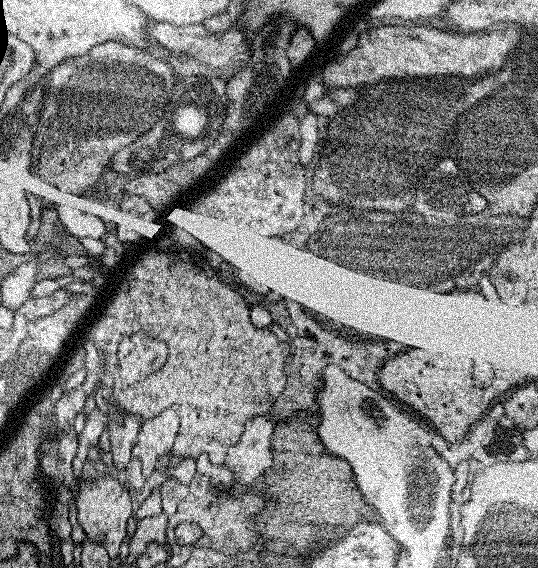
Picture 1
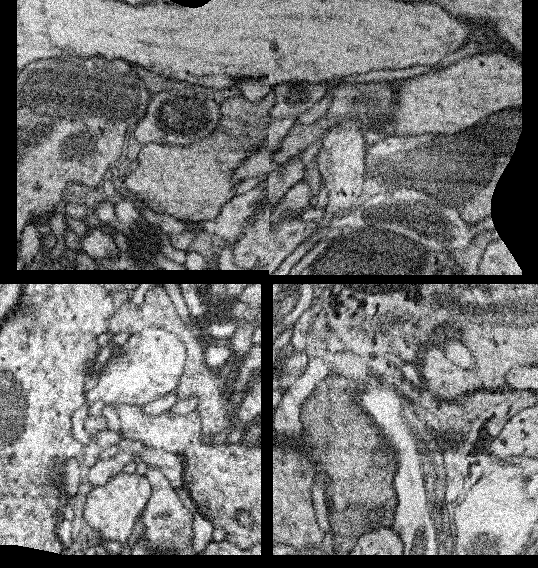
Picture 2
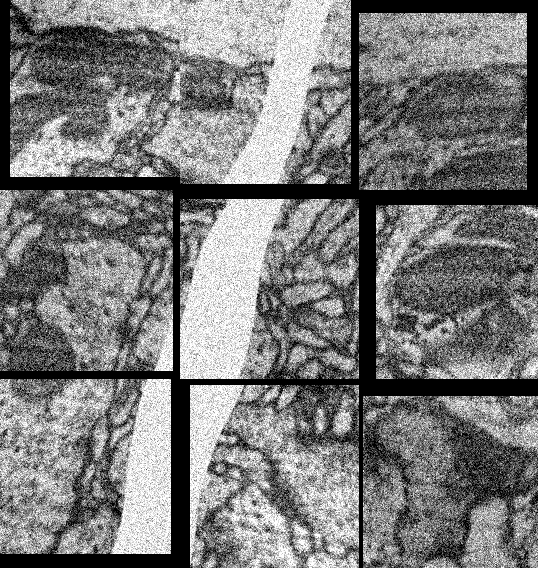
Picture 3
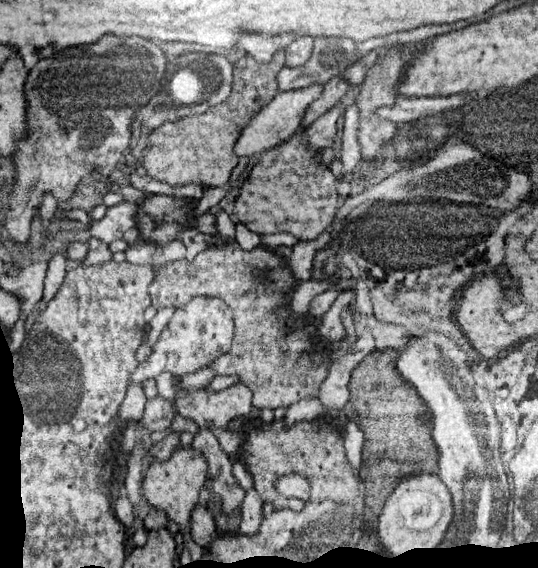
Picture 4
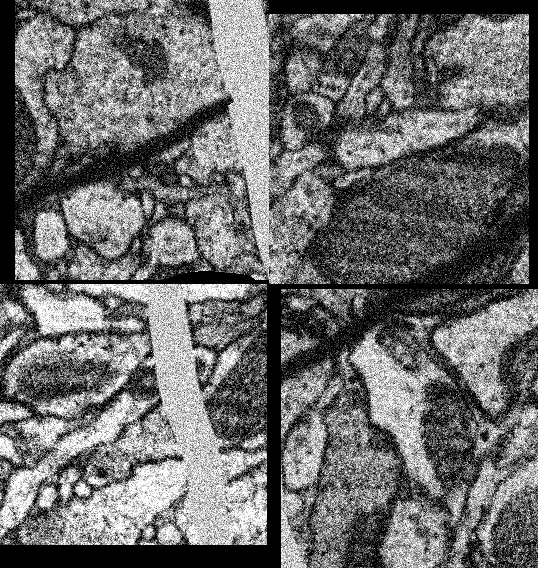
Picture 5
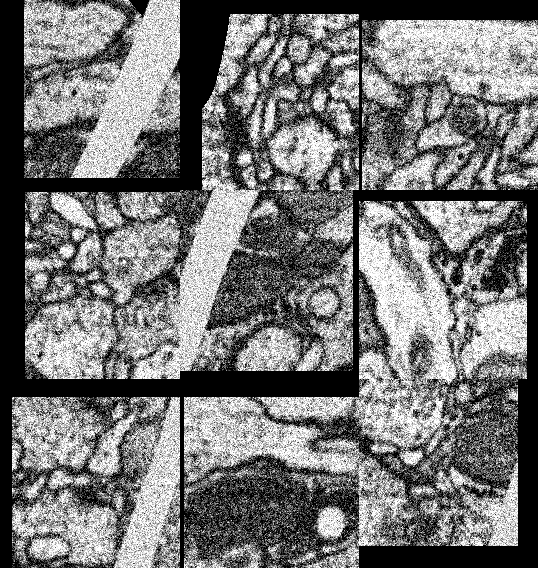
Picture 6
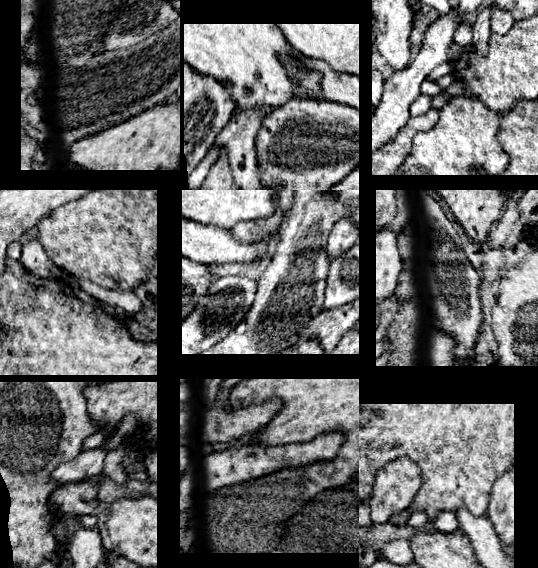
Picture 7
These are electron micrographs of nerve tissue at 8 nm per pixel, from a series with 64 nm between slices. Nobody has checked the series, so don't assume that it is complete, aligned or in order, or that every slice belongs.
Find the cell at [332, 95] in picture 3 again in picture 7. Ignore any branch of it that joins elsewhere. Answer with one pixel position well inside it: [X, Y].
[344, 236]

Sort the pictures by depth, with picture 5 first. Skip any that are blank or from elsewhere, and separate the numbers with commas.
5, 7, 1, 6, 4, 2, 3

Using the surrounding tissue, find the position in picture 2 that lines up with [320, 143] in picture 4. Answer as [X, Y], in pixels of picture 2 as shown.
[292, 177]

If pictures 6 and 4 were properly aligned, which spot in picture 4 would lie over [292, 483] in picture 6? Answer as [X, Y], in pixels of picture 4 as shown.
[144, 50]

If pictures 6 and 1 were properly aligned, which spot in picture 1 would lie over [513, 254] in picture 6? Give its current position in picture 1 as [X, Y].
[506, 433]

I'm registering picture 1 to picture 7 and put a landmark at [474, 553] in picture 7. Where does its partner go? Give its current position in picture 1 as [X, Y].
[206, 503]

